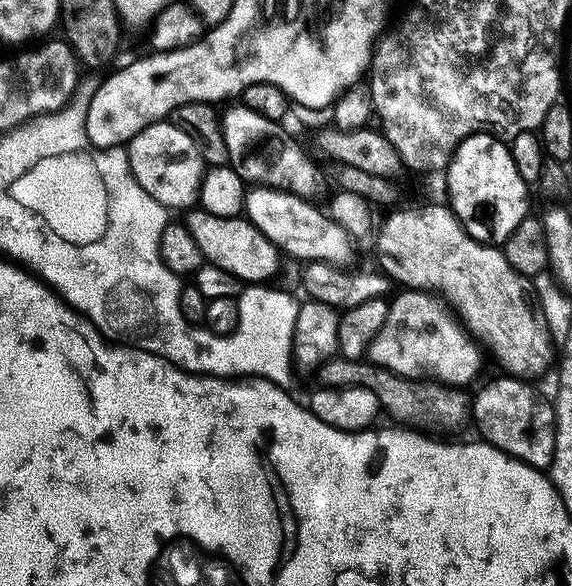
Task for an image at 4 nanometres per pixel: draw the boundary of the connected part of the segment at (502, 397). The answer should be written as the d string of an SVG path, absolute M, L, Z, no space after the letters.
M505 377L506 379L492 379L470 403L470 419L476 422L480 430L479 438L499 451L505 451L510 457L522 461L526 465L537 469L548 469L552 466L552 458L556 452L556 413L551 402L548 403L531 387L531 382L520 377Z

